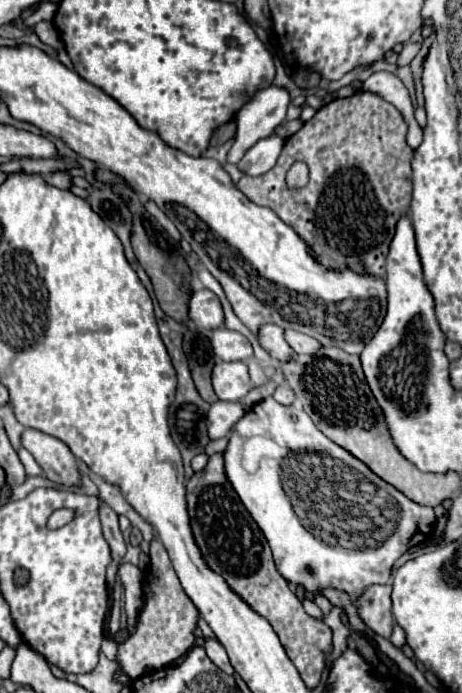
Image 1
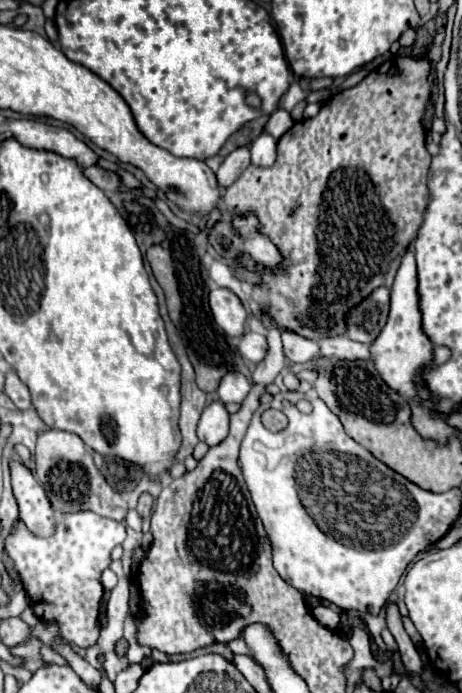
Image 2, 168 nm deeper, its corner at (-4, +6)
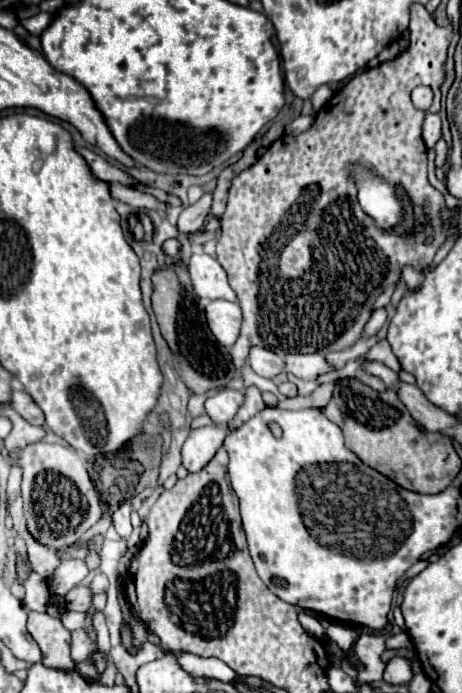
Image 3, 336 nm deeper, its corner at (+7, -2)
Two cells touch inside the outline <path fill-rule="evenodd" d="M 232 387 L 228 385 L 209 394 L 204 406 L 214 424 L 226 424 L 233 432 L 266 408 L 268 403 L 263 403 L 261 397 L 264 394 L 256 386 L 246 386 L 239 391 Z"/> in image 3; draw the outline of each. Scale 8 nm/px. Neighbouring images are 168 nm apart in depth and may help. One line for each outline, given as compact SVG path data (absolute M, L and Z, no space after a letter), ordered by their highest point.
M228 385L209 394L205 401L206 414L212 419L214 424L227 424L237 414L239 406L243 404L243 389L235 391L233 386Z
M256 386L243 387L243 392L243 404L239 406L235 417L233 417L233 419L228 421L226 424L226 427L228 427L232 432L233 430L239 429L241 425L247 423L249 419L252 419L254 415L257 415L259 411L261 411L263 408L266 408L268 405L267 402L263 403L263 399L261 399L261 397L264 397L264 394Z

